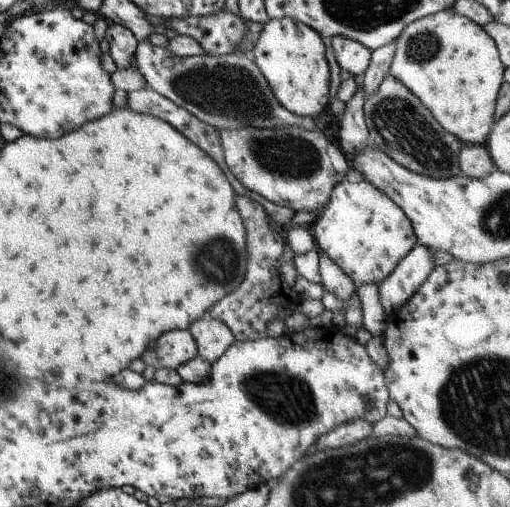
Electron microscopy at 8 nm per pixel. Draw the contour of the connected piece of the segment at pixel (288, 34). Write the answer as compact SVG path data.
M290 17L268 19L255 35L251 56L275 99L298 116L315 117L325 111L329 89L329 65L321 36L308 25Z

